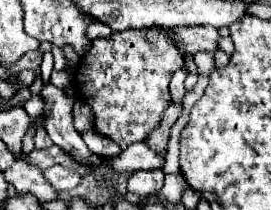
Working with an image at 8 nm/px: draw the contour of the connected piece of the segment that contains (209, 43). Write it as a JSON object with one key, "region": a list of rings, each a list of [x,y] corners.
{"region":[[[193,26],[193,28],[173,28],[177,40],[179,40],[179,50],[197,54],[197,52],[209,52],[215,54],[219,50],[219,32],[213,26]]]}

